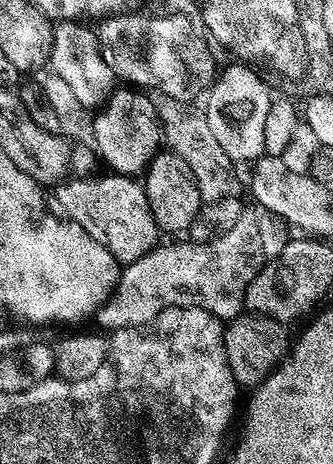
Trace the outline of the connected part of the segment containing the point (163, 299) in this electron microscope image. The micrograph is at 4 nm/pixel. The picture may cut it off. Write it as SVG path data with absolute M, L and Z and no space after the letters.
M252 203L249 206L249 209L248 206L241 208L238 223L234 223L234 227L209 236L212 238L202 242L201 245L191 245L190 242L184 241L188 239L177 240L180 241L177 245L160 243L142 259L123 266L120 271L120 280L116 282L116 288L94 314L94 321L101 325L99 328L108 329L104 331L115 331L142 327L151 322L152 318L159 315L164 308L173 305L205 309L221 319L241 316L246 287L250 285L254 275L262 271L262 267L266 267L269 261L274 260L283 251L290 239L290 234L287 233L290 229L285 222L260 205Z

